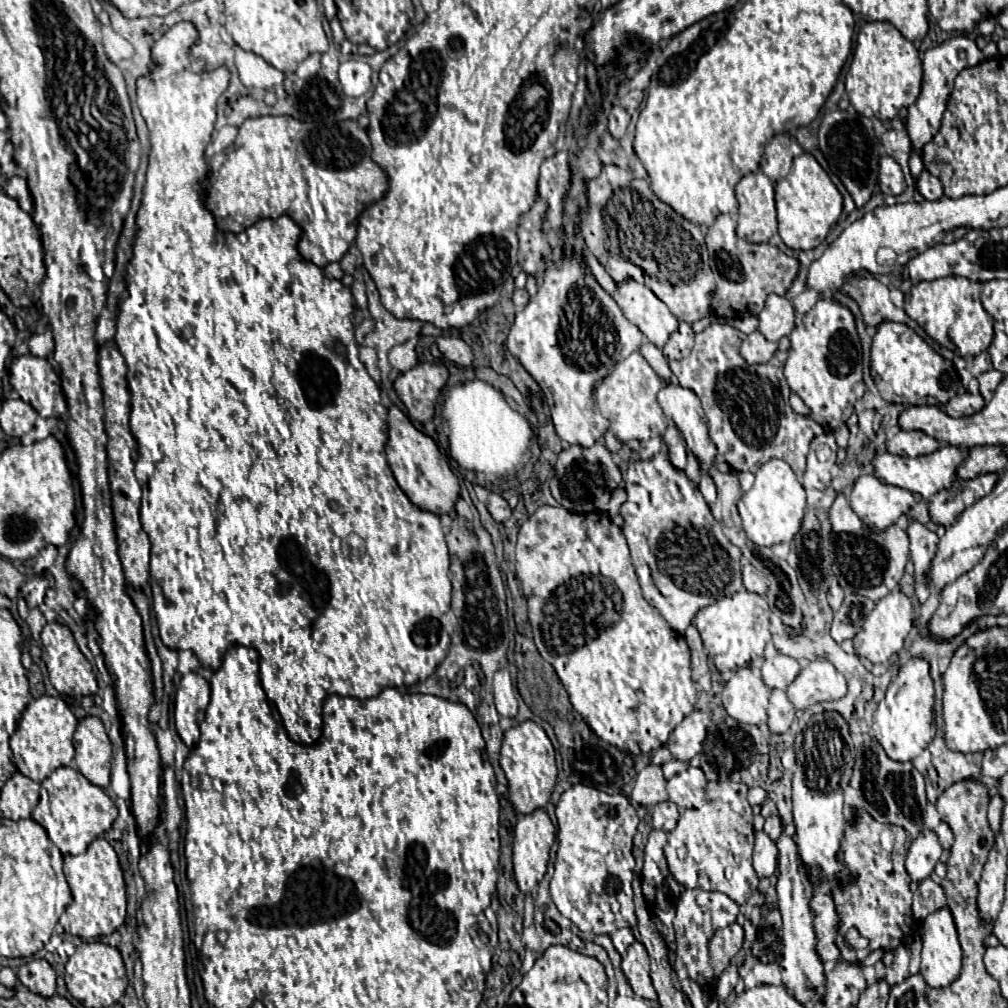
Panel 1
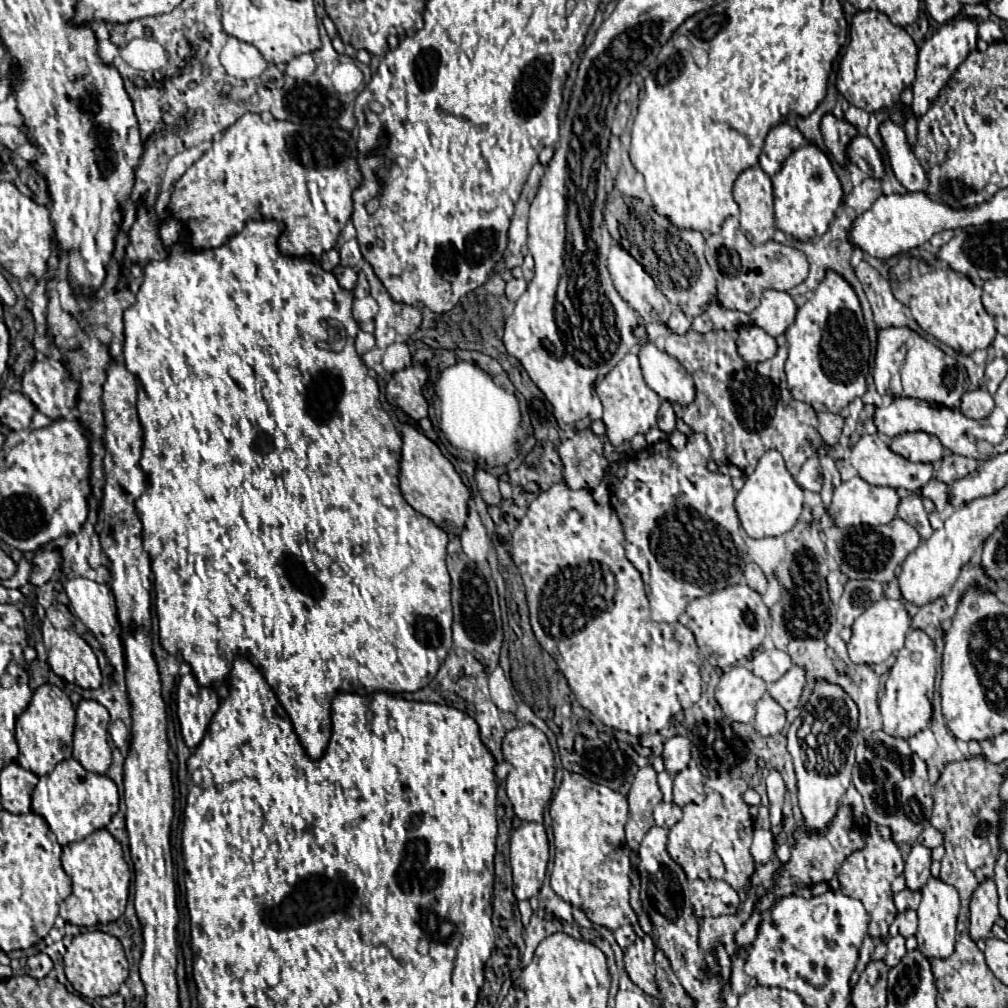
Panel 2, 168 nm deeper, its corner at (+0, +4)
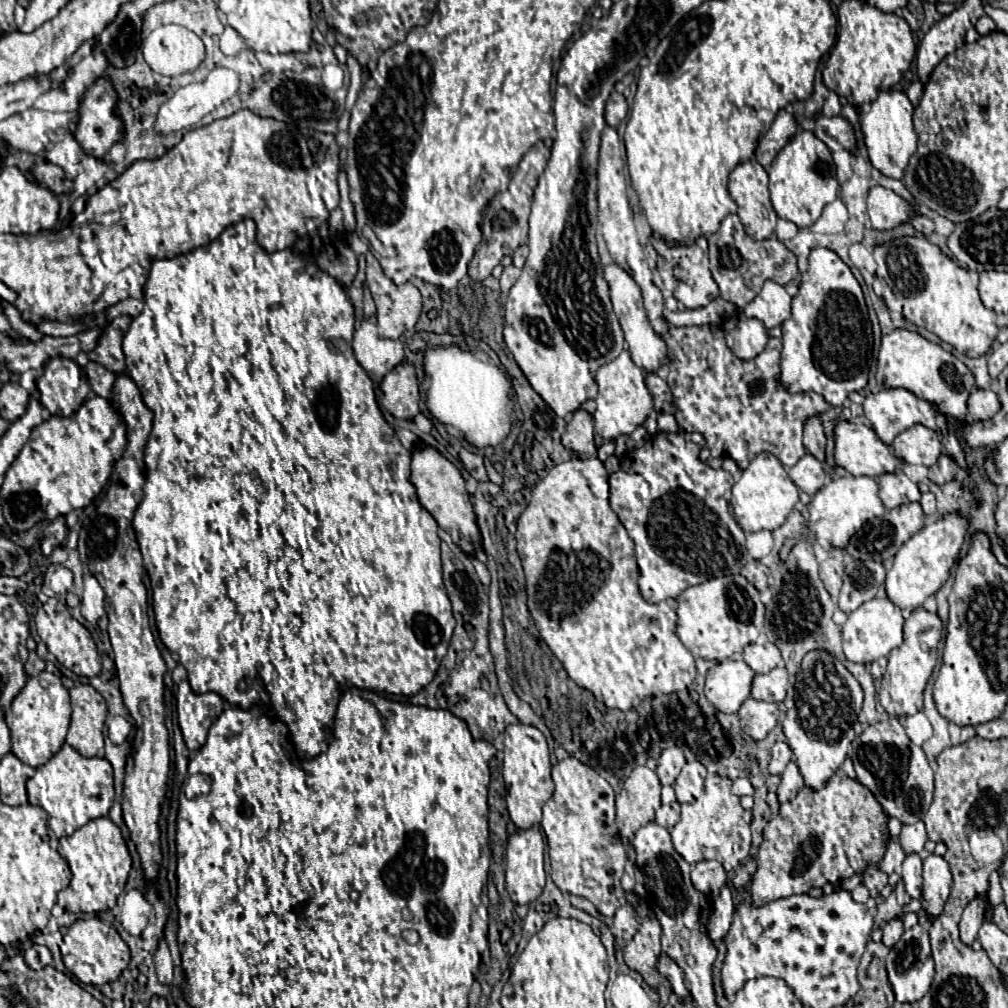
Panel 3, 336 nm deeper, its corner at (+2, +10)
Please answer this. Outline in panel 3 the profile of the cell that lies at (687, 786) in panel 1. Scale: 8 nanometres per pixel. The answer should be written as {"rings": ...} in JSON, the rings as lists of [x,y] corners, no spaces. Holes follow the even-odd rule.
{"rings":[[[687,762],[673,784],[677,800],[681,804],[695,800],[704,791],[703,784],[706,776],[707,770],[701,762]]]}

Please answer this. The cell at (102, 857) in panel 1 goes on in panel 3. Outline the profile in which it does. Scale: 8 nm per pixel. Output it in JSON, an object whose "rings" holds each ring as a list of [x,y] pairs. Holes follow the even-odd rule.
{"rings":[[[95,818],[75,834],[59,838],[59,854],[67,860],[73,878],[67,888],[59,891],[57,902],[51,910],[56,917],[59,911],[96,914],[115,908],[117,896],[123,892],[131,870],[131,856],[127,852],[121,830],[109,818]]]}

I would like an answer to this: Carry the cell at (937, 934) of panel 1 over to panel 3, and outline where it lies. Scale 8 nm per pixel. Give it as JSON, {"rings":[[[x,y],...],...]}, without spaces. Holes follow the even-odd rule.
{"rings":[[[929,854],[923,858],[923,898],[921,906],[931,916],[937,918],[943,914],[947,898],[951,894],[951,870],[941,856]]]}

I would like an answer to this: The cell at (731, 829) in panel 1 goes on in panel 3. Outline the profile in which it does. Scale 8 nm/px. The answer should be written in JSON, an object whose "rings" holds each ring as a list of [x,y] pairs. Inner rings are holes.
{"rings":[[[707,776],[705,792],[691,804],[681,804],[681,820],[679,820],[679,802],[663,804],[655,812],[655,822],[667,830],[671,830],[671,840],[675,850],[691,864],[703,860],[719,860],[727,872],[733,872],[747,856],[751,848],[751,830],[743,820],[743,808],[739,796],[731,792],[733,780],[727,776]]]}

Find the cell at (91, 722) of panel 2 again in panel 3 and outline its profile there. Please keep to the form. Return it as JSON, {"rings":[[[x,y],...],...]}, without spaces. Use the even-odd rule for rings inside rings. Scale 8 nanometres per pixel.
{"rings":[[[73,686],[71,694],[71,726],[67,732],[67,744],[73,746],[81,756],[95,758],[103,752],[103,726],[107,718],[107,704],[103,696],[87,686]]]}

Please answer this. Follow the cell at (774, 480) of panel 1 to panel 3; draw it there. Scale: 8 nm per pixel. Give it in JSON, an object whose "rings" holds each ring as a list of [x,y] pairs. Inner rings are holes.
{"rings":[[[763,452],[749,464],[747,470],[743,470],[739,482],[735,482],[731,506],[733,516],[743,532],[759,532],[759,530],[777,530],[779,526],[783,526],[783,522],[795,508],[797,500],[799,490],[785,472],[783,464],[769,452]]]}

